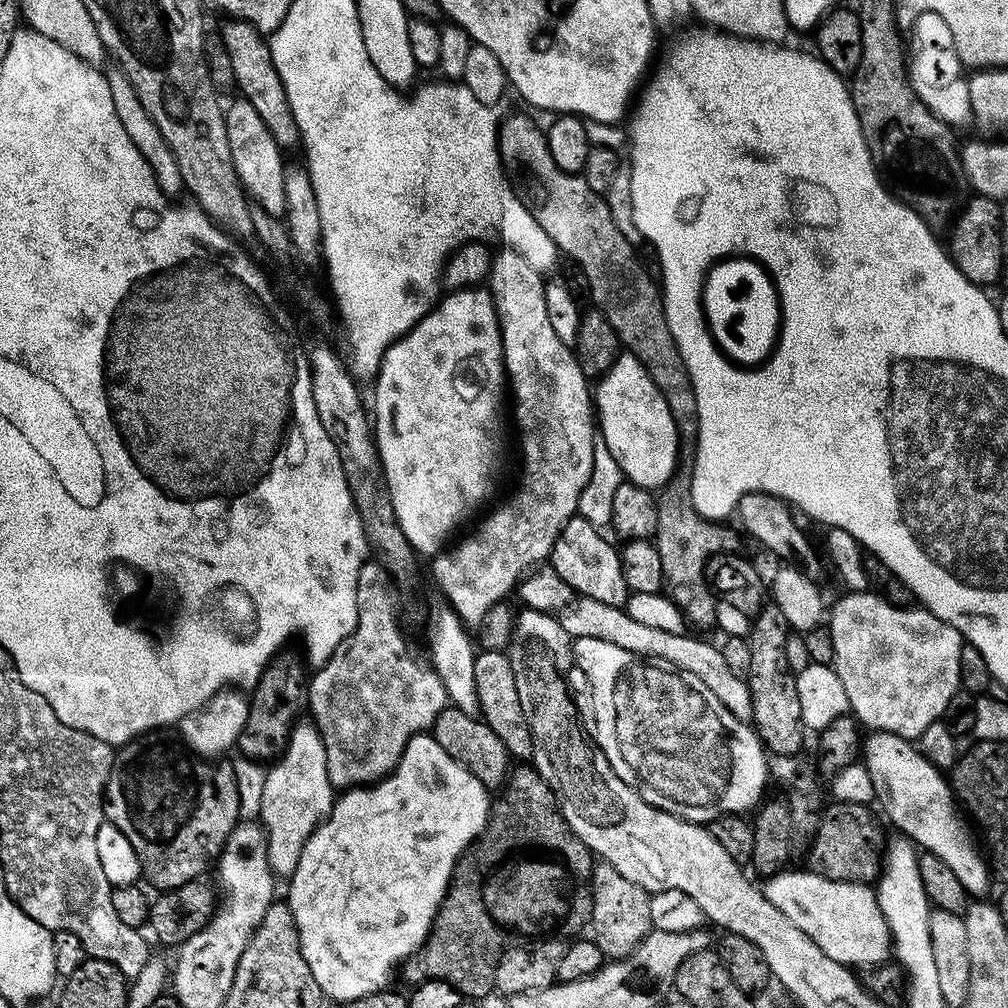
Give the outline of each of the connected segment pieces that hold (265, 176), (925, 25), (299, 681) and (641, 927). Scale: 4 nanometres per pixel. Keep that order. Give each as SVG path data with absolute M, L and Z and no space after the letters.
M236 98L232 105L227 105L224 121L226 122L226 138L230 142L230 154L234 162L234 170L240 178L240 184L245 193L257 205L264 207L263 211L273 218L284 214L284 165L282 150L274 142L270 130L266 130L266 122L258 115L258 110L250 106L243 98Z
M927 12L911 25L910 32L912 32L912 52L910 48L910 59L907 61L906 69L908 81L920 101L949 126L971 121L973 114L968 89L969 77L965 75L966 69L956 53L954 34L950 34L950 26L946 26L946 22L938 18L938 14Z
M277 651L268 661L268 666L256 685L250 689L246 726L242 726L242 734L238 741L241 757L259 762L275 761L286 750L292 730L301 719L300 711L305 711L308 702L306 672L304 676L306 660L299 651L288 651Z
M599 861L593 865L592 876L592 914L590 919L590 929L592 928L592 939L599 946L603 955L610 960L627 959L627 956L645 939L653 929L652 919L650 918L651 895L637 883L631 882L623 877L610 866L609 863Z

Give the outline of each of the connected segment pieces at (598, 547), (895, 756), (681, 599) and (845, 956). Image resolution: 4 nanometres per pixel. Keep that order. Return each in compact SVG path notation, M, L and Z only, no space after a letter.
M580 515L573 516L556 539L550 567L572 587L573 593L589 596L608 606L624 608L630 595L628 578L624 575L624 563L620 560L618 548L615 548L604 534Z
M879 730L873 731L869 736L872 737L869 740L867 737L862 744L862 763L870 770L876 800L884 807L889 822L900 831L897 833L901 837L911 840L913 845L919 846L923 851L942 858L942 862L946 862L946 866L950 866L950 870L958 874L958 882L966 886L969 897L983 897L980 895L987 890L988 880L990 881L988 862L977 841L975 844L968 833L969 825L958 807L945 773L935 768L920 753L915 743L904 740L901 736Z
M673 475L659 493L658 526L656 527L654 543L662 558L666 596L680 608L689 625L697 624L700 628L712 628L716 623L715 610L714 607L710 606L710 602L708 604L707 594L704 592L684 592L684 584L680 580L700 580L704 576L704 571L706 571L706 576L710 568L710 561L728 550L723 550L723 548L731 546L732 536L724 529L724 526L711 520L705 520L703 516L698 514L698 510L692 504L689 477L680 475Z
M785 870L777 872L775 876L767 877L762 884L764 897L782 914L786 914L786 918L790 918L790 922L794 922L794 926L798 926L798 930L802 930L802 934L810 937L820 947L822 954L834 958L834 962L849 966L857 966L856 964L880 966L887 961L884 960L887 956L889 959L892 936L888 933L888 923L876 901L876 893L867 883L831 880L807 870L792 871Z

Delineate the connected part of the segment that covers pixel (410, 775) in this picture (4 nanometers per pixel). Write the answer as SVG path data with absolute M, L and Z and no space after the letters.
M430 734L412 736L408 739L408 745L404 747L402 758L396 763L391 773L382 780L376 781L371 786L357 786L341 791L335 797L332 805L332 813L327 820L316 827L316 831L310 834L306 846L302 846L302 858L298 858L298 866L294 874L287 881L288 897L286 903L294 914L294 922L298 930L298 938L302 946L302 958L306 958L306 966L310 966L310 974L314 974L314 982L318 982L321 993L332 1000L347 1002L366 998L366 994L385 991L389 987L388 971L396 963L407 961L409 956L415 956L416 951L424 944L424 939L432 931L432 923L436 919L436 912L448 890L452 877L453 866L460 856L468 849L468 845L484 831L488 824L490 811L490 792L484 787L484 783L470 770L466 770Z

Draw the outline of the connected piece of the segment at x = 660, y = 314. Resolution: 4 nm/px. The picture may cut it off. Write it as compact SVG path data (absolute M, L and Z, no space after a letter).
M528 116L503 117L500 125L500 161L516 195L534 214L538 226L550 234L557 249L562 250L584 271L595 307L614 326L621 345L642 362L650 378L659 381L660 371L683 369L684 359L670 334L664 302L658 284L649 276L634 245L610 218L607 199L590 190L583 175L564 172L550 158L548 137Z

